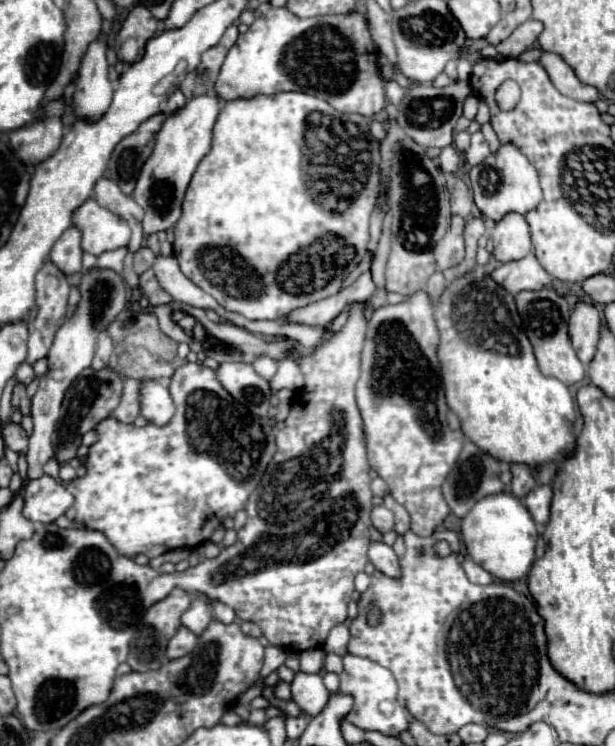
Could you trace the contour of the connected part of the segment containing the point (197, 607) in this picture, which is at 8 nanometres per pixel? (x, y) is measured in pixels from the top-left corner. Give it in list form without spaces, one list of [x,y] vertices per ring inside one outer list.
[[[195,598],[193,602],[191,602],[191,606],[183,612],[183,618],[181,618],[181,624],[185,626],[185,628],[189,628],[193,634],[201,634],[207,626],[209,626],[209,622],[213,620],[213,612],[211,612],[211,606],[209,604],[205,604],[203,600],[199,600],[199,598]]]

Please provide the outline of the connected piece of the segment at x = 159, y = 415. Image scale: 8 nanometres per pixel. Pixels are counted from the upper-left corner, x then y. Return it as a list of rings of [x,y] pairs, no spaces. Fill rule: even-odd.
[[[145,380],[141,386],[141,416],[155,424],[165,426],[175,416],[175,404],[169,390],[157,380]]]

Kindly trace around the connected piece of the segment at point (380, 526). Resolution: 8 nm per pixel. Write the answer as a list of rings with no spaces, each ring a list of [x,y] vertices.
[[[375,506],[375,508],[371,510],[371,524],[373,524],[381,534],[393,530],[393,512],[391,512],[389,508],[385,508],[385,506]]]

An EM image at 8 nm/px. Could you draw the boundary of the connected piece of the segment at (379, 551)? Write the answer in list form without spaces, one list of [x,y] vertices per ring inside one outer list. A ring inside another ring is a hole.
[[[371,542],[369,544],[369,560],[383,574],[387,574],[391,578],[399,578],[401,576],[399,562],[397,562],[397,554],[385,542]]]

